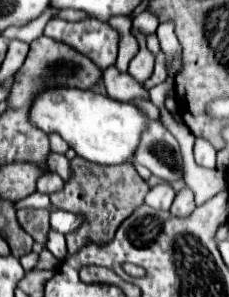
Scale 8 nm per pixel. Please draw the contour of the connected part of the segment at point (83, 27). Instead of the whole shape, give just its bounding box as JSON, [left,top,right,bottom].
[44,19,118,69]

